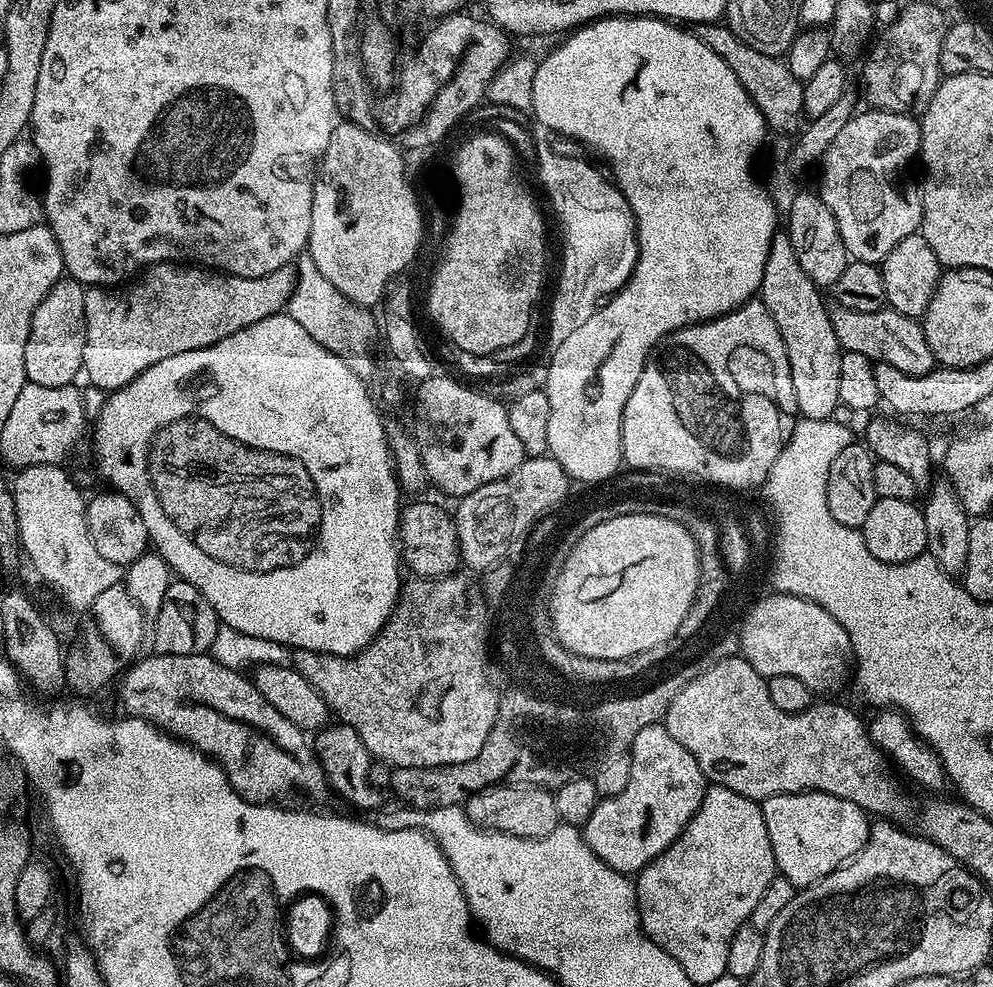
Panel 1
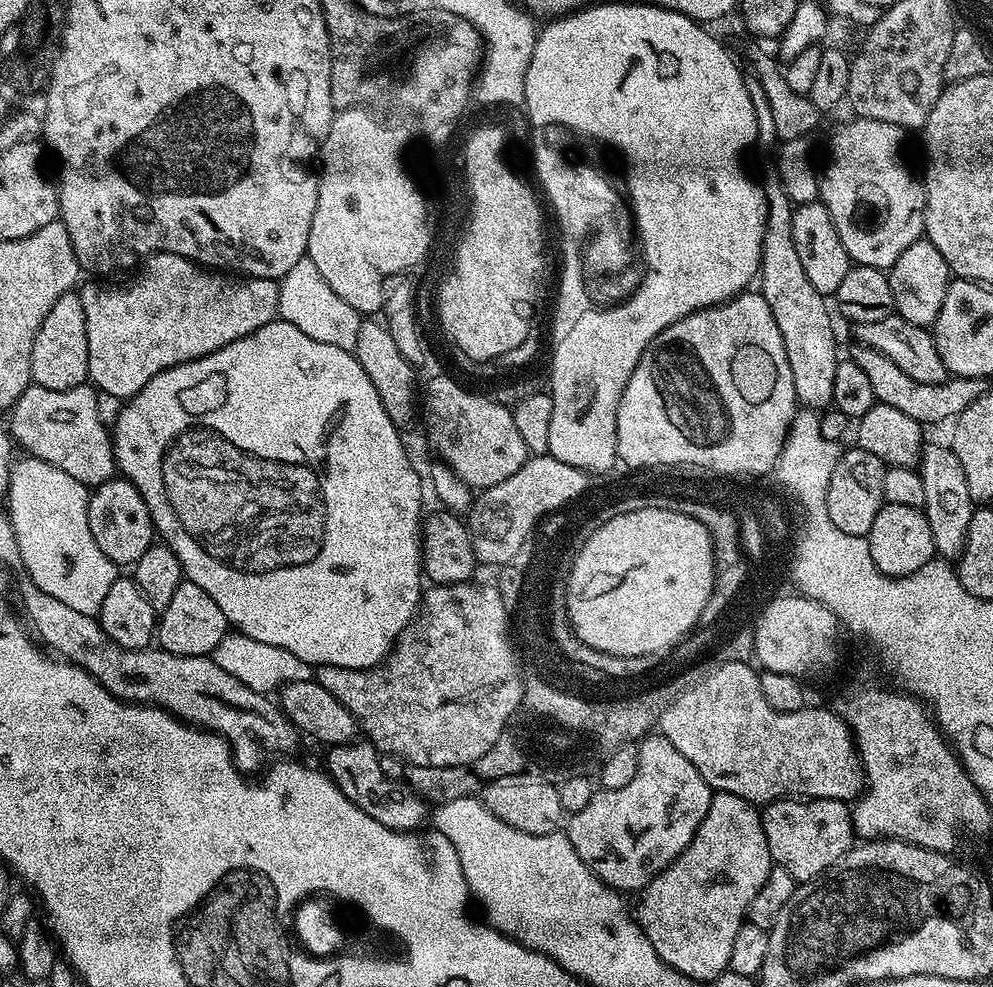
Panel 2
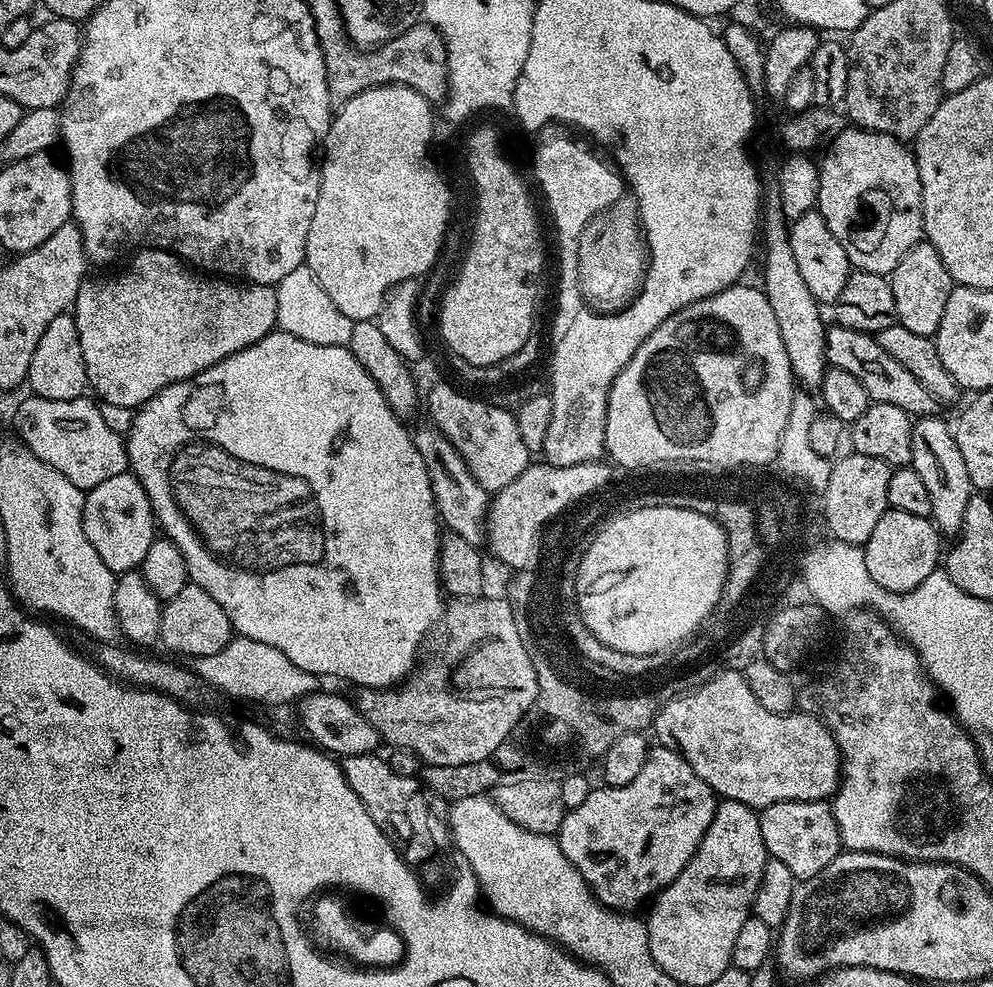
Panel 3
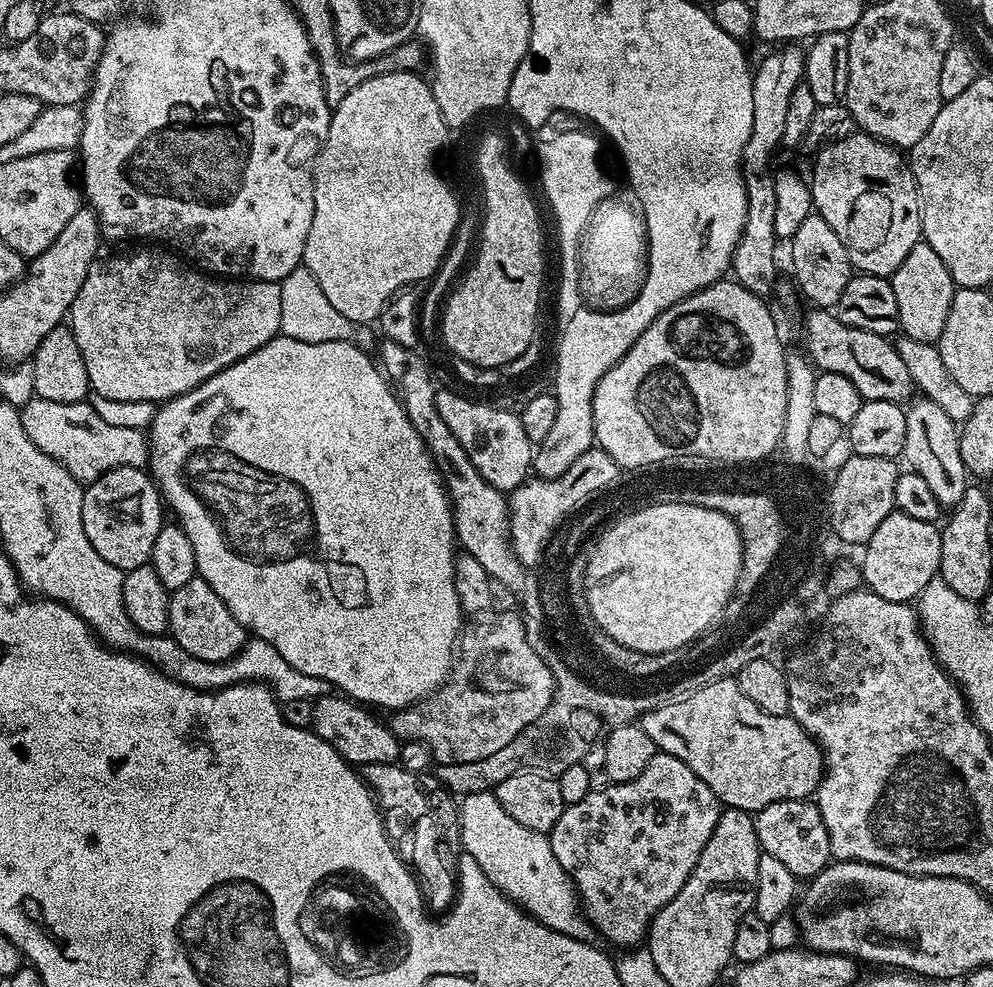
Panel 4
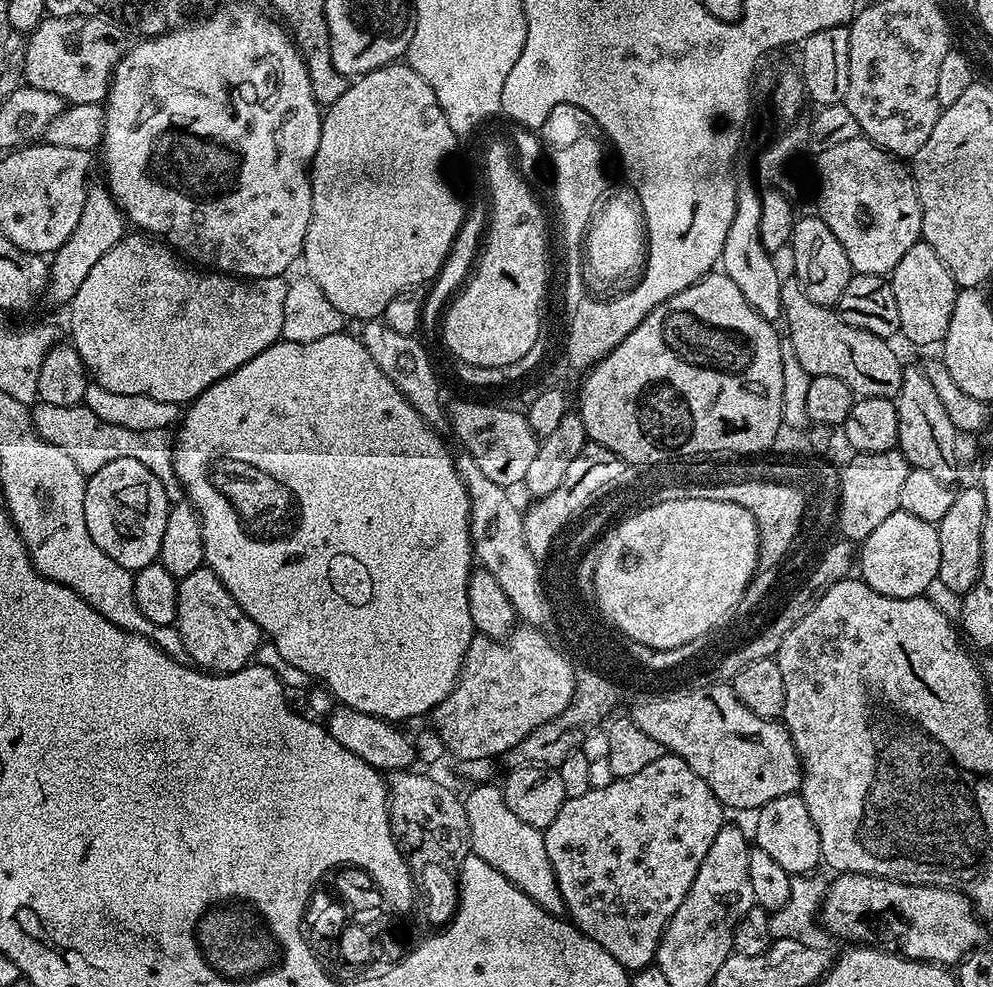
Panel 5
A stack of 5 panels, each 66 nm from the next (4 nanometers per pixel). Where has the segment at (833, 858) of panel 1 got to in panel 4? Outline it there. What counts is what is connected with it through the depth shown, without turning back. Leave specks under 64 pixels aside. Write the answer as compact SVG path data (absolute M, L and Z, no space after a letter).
M811 799L779 800L755 813L756 833L763 855L778 858L798 878L816 876L833 859L830 834L822 822L822 814Z

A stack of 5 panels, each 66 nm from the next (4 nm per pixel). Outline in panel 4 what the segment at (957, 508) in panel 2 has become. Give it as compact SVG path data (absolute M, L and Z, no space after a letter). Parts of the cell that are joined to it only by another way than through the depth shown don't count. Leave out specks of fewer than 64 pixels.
M916 398L907 405L906 442L902 460L908 463L905 465L911 471L926 478L930 490L945 509L951 510L958 502L962 502L962 494L966 494L970 487L970 473L962 462L958 425L938 407L938 402Z

